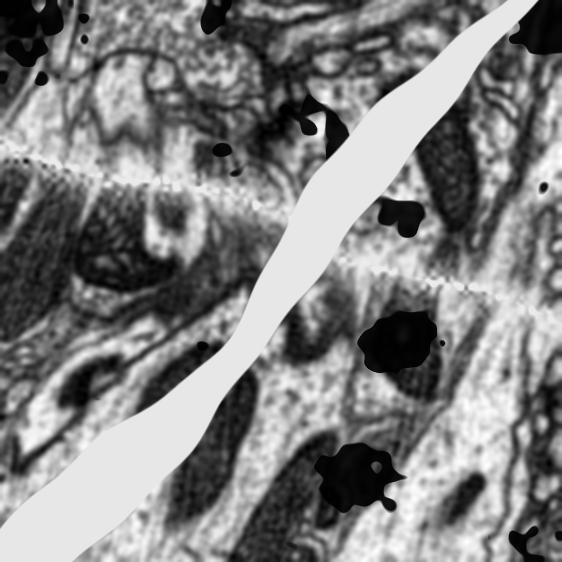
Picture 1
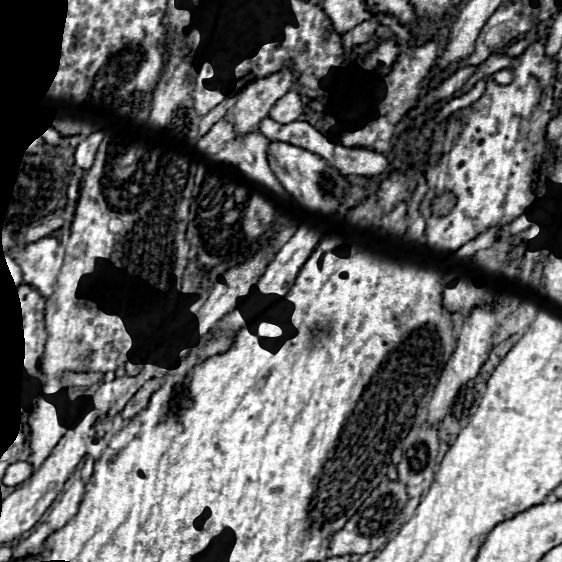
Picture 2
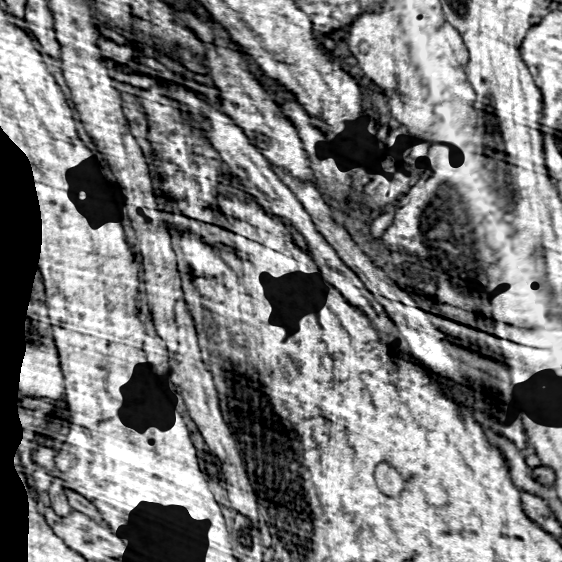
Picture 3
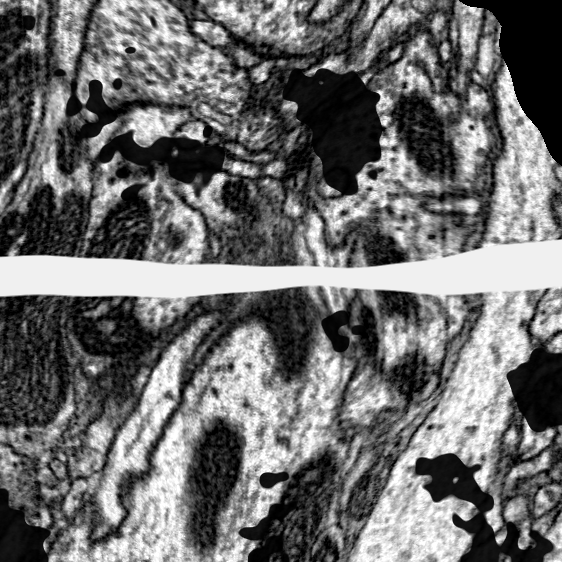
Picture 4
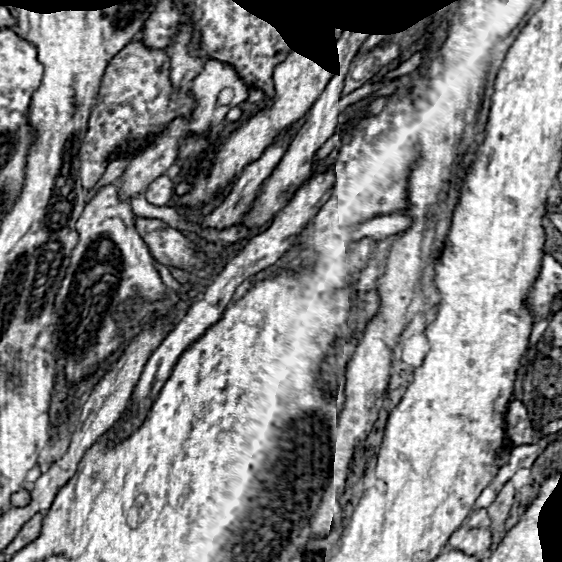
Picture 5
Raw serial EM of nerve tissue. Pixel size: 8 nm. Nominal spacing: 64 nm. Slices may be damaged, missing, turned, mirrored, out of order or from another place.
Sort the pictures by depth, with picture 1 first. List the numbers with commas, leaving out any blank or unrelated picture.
1, 4, 2, 5, 3

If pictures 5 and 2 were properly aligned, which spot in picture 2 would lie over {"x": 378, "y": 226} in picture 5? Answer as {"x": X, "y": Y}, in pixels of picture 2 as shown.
{"x": 492, "y": 231}

